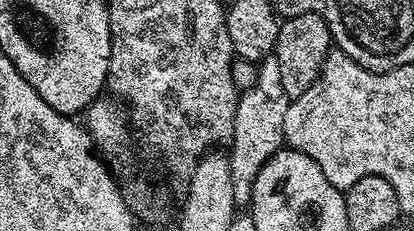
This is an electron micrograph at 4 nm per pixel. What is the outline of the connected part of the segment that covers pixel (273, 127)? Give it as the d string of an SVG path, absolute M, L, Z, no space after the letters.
M274 55L267 57L257 65L256 85L249 87L241 93L237 103L237 111L233 119L233 135L229 142L229 160L231 162L231 178L233 179L233 199L236 206L247 207L251 203L251 184L257 177L257 171L279 149L284 148L283 124L285 123L285 111L289 104L289 98L285 95L285 87L281 87L281 71L277 67L277 59Z

